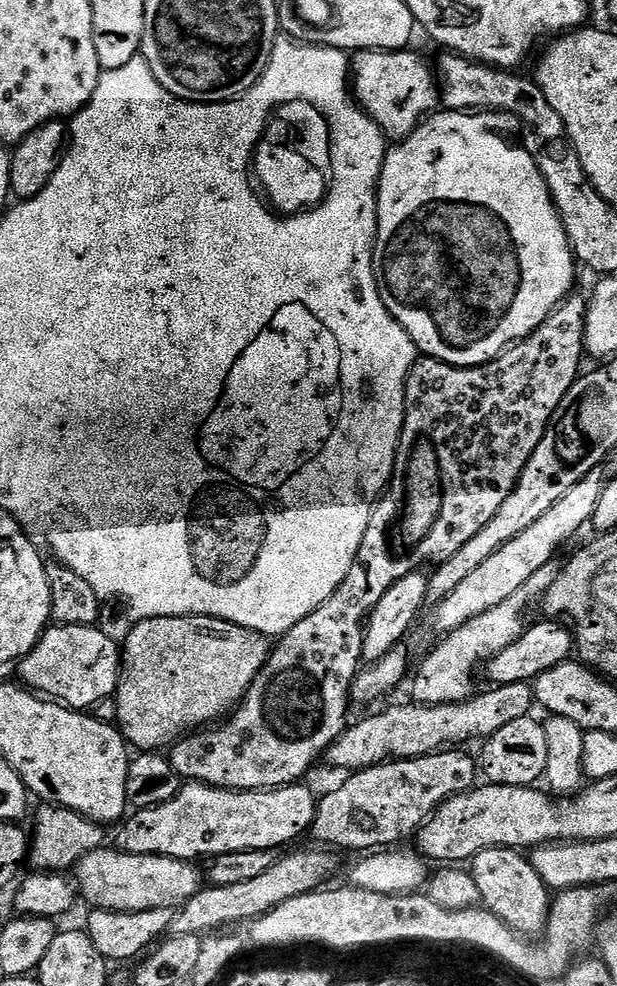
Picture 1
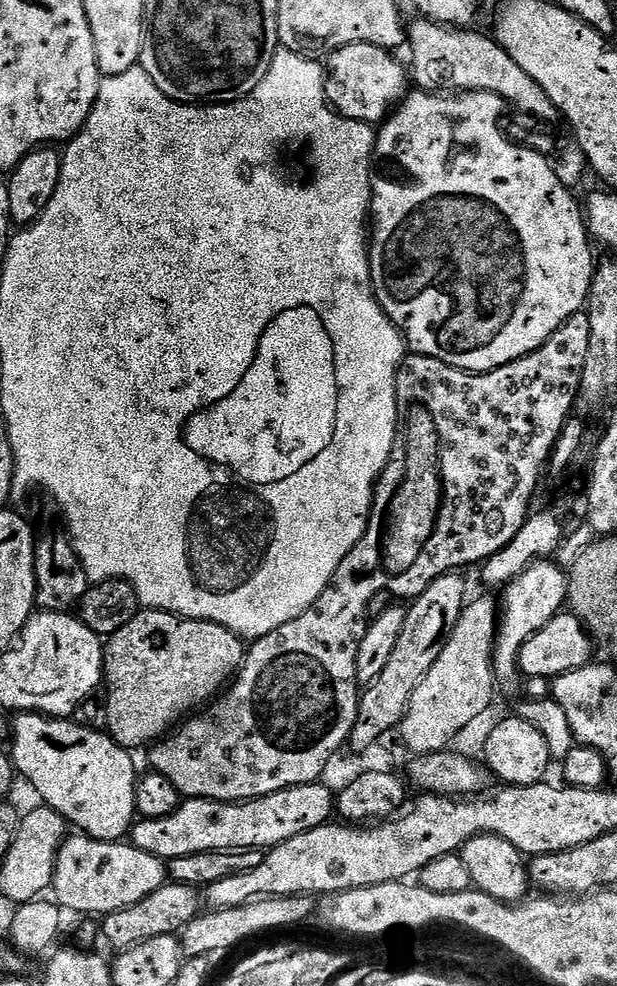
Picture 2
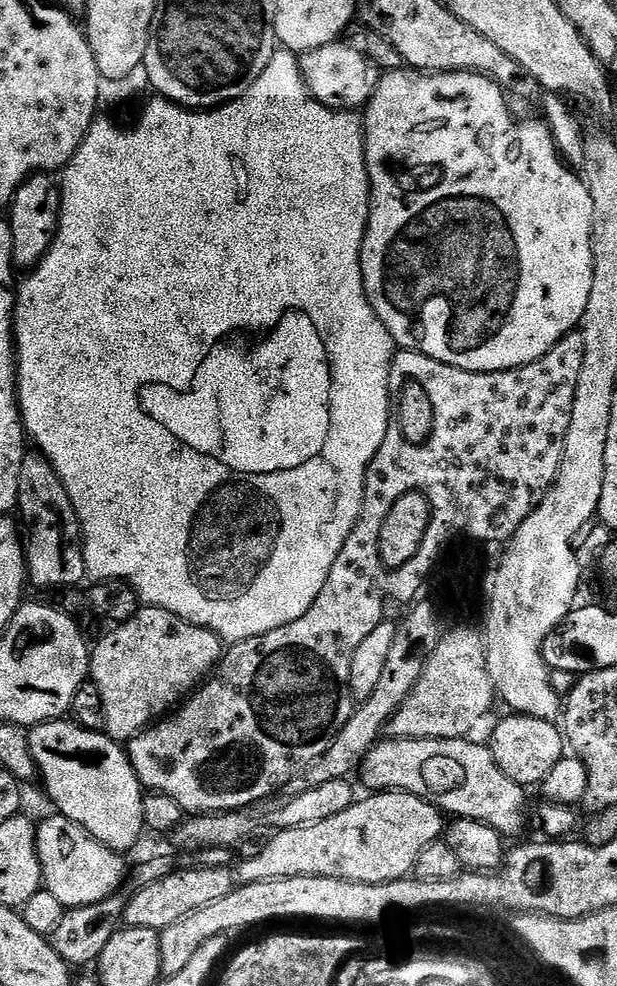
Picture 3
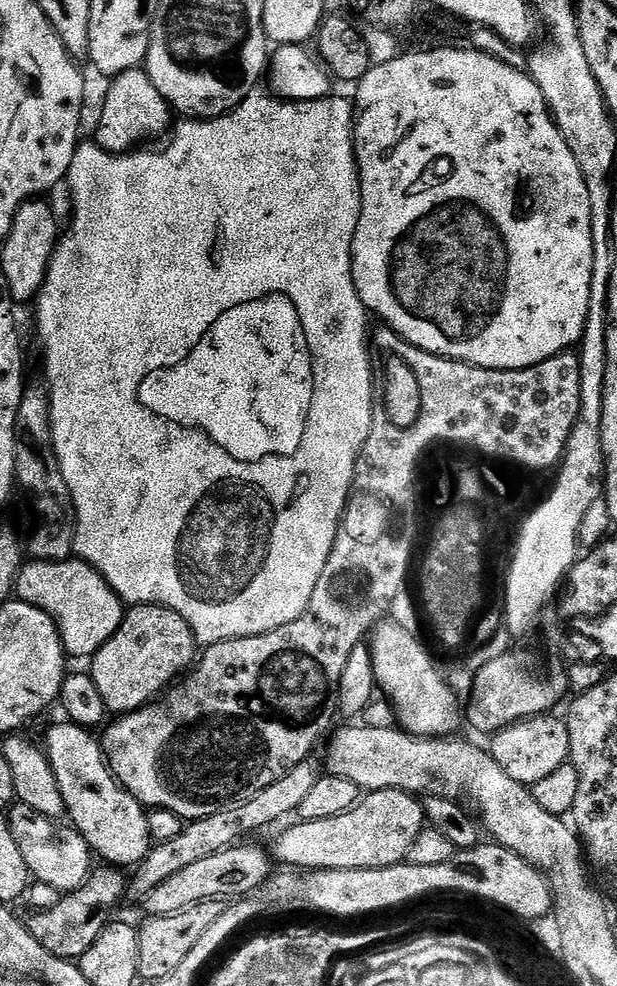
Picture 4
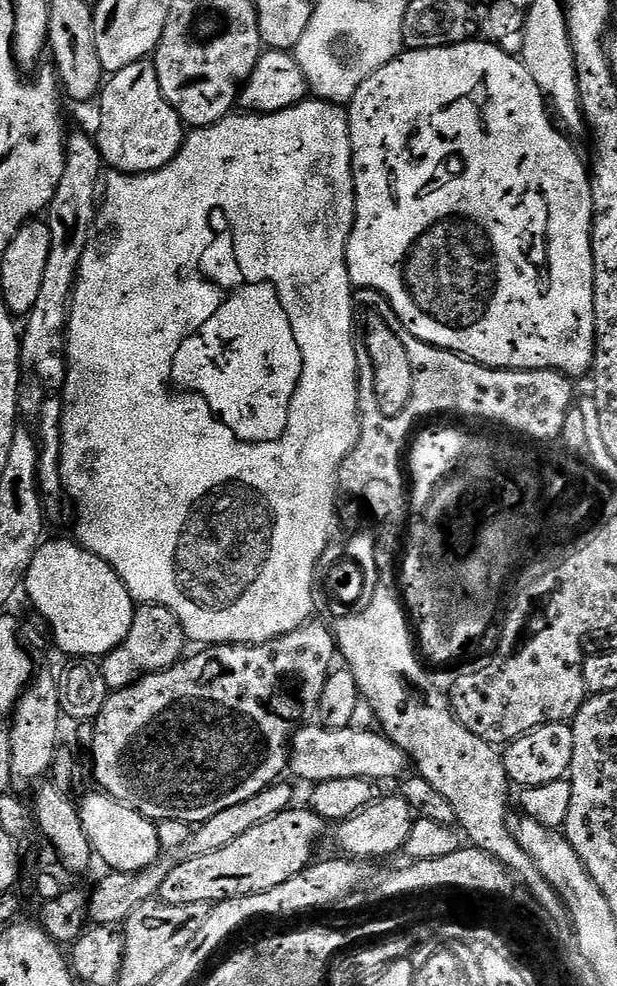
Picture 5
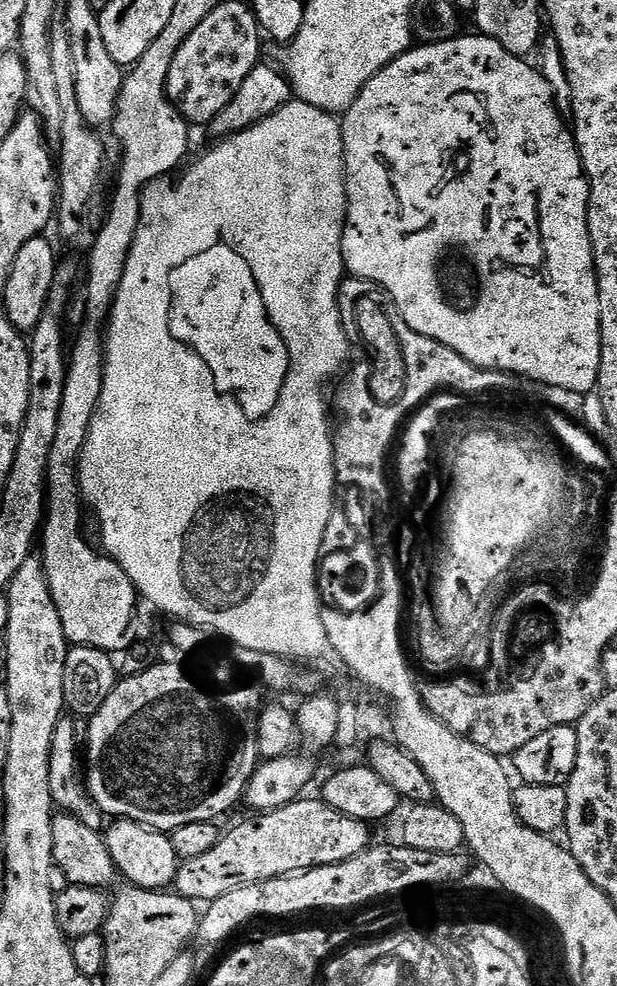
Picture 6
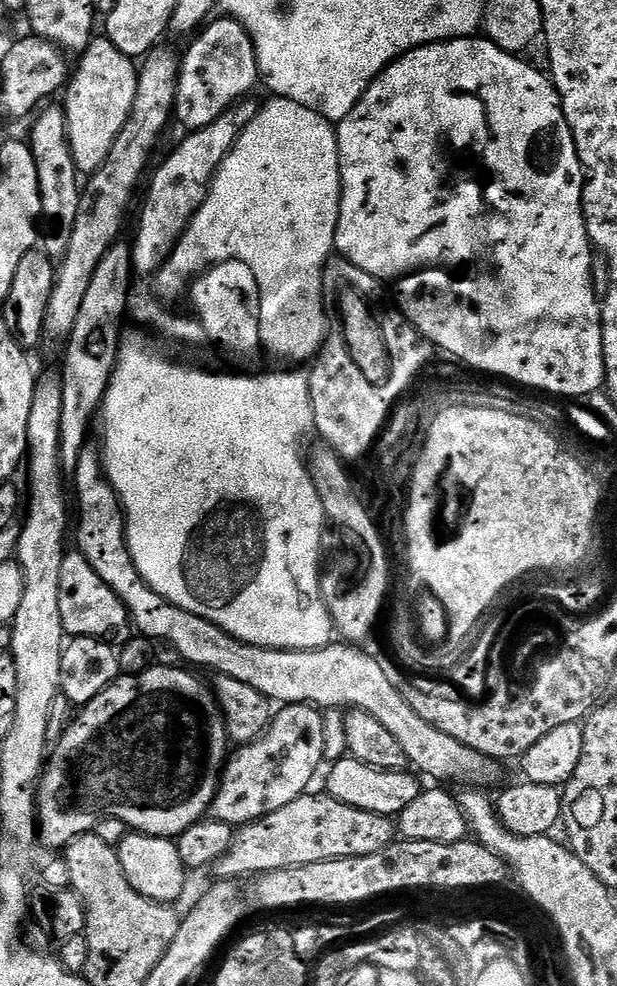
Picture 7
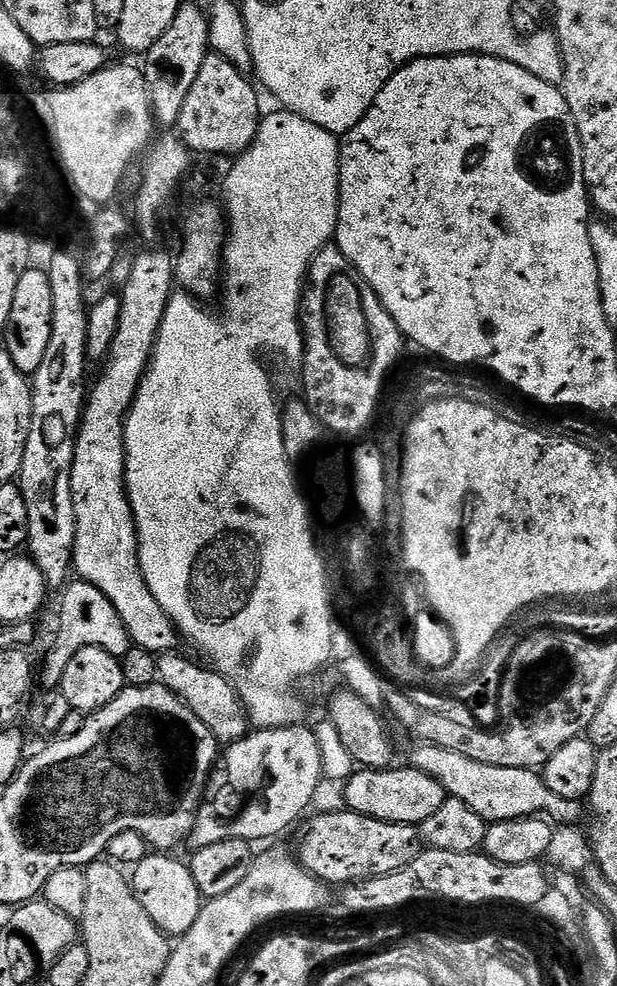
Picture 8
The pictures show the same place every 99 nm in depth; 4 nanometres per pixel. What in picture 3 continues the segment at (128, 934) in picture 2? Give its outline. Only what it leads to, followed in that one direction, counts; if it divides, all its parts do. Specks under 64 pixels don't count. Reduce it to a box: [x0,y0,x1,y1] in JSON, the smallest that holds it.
[123,867,234,932]

